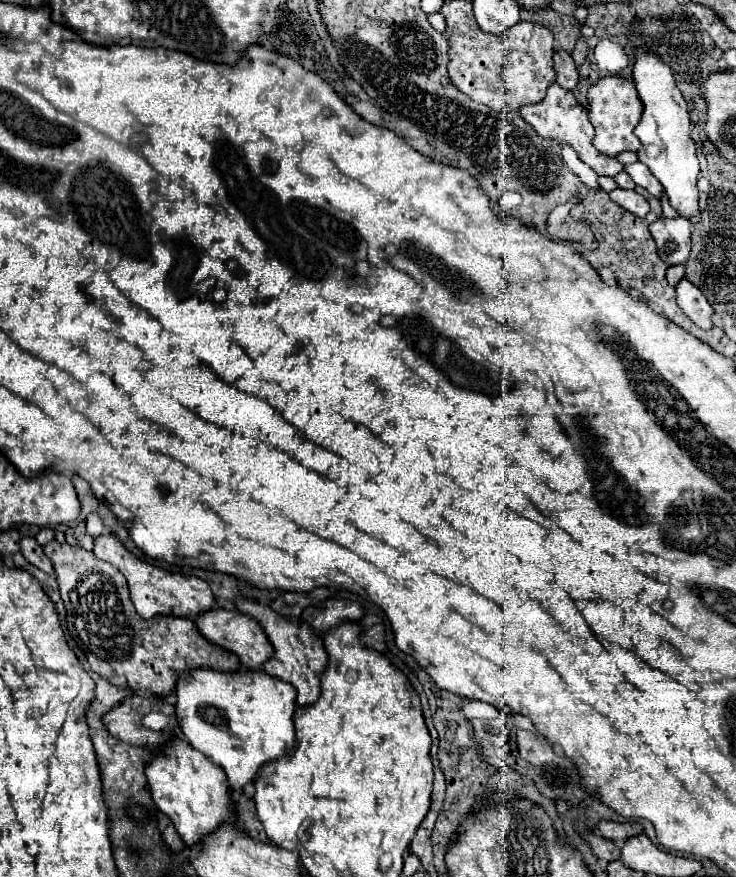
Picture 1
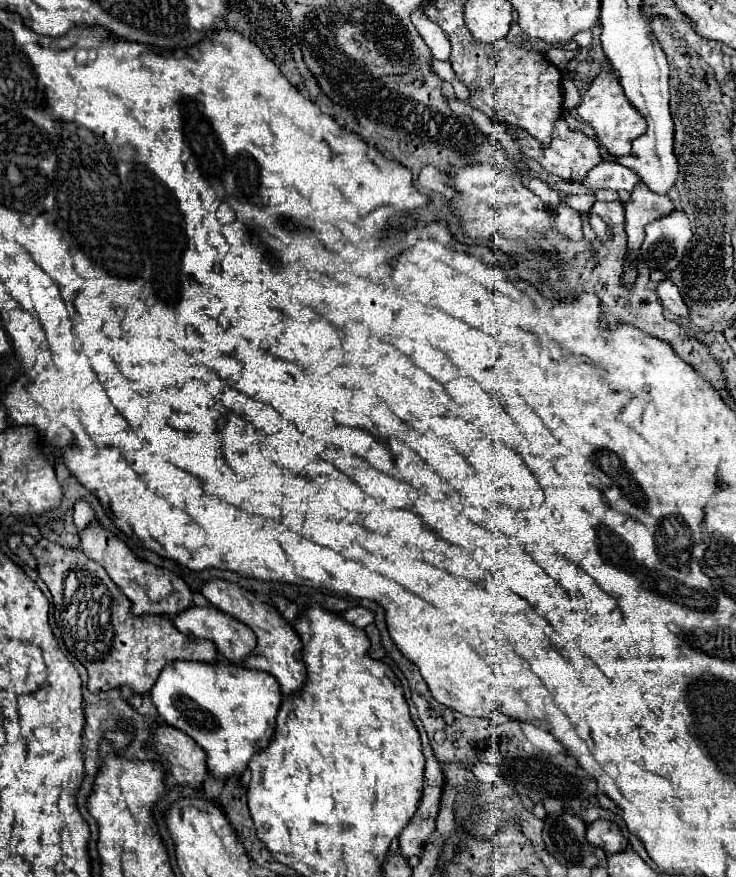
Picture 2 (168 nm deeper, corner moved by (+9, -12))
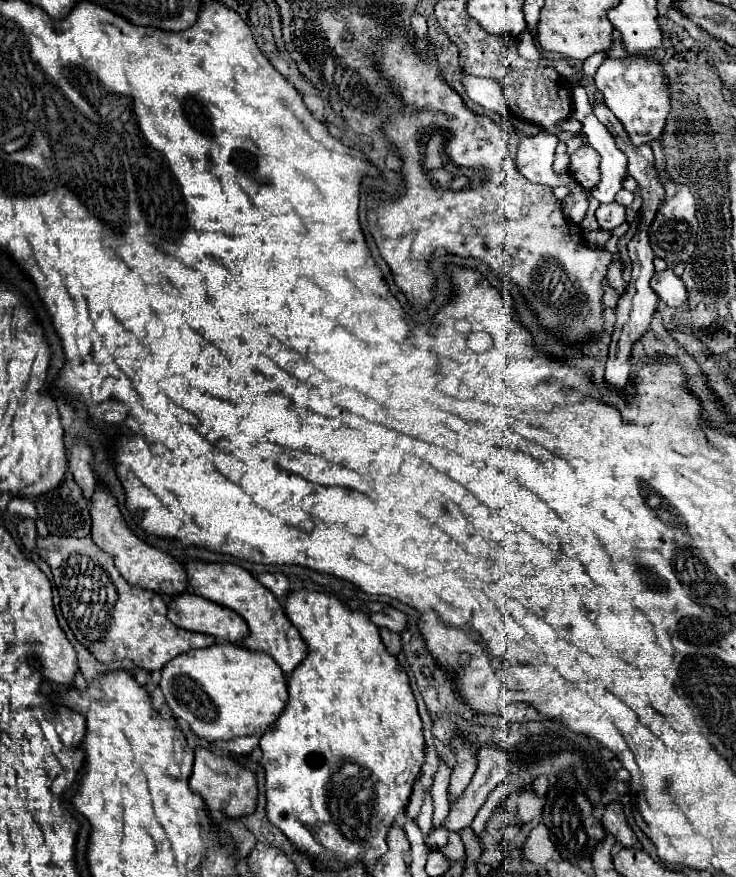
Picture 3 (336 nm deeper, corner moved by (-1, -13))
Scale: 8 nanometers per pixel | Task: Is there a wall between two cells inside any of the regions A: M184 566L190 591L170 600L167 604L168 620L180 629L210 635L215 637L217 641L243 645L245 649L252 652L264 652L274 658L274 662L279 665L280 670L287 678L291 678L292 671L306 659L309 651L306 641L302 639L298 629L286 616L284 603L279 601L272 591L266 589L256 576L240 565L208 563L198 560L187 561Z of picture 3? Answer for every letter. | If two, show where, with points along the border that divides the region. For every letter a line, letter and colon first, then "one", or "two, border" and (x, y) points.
A: two, border (190, 591), (231, 608), (243, 618), (248, 627), (248, 634), (243, 639), (242, 644)

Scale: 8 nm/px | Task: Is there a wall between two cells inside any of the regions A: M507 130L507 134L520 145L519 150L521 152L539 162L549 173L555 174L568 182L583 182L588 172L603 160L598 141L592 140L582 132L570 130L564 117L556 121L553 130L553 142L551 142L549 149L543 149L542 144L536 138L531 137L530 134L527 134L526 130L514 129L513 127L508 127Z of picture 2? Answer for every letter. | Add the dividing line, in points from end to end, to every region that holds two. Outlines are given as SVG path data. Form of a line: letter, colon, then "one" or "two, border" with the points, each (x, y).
A: one

